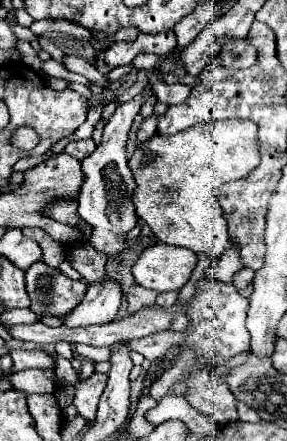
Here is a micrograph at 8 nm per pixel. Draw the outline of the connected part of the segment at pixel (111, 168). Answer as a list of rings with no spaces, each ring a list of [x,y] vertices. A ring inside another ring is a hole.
[[[147,83],[145,89],[139,95],[135,95],[133,99],[121,103],[117,107],[117,111],[113,113],[113,117],[105,123],[101,145],[97,145],[97,149],[87,159],[81,161],[85,181],[79,191],[79,215],[93,229],[89,243],[99,253],[105,253],[107,259],[123,259],[123,255],[129,247],[127,245],[129,241],[125,235],[137,225],[137,213],[135,213],[135,205],[133,205],[133,195],[135,195],[137,185],[135,185],[133,173],[125,159],[125,141],[127,141],[127,133],[133,123],[133,117],[141,111],[141,105],[145,103],[145,95],[149,95],[149,93],[155,95],[151,83]]]

